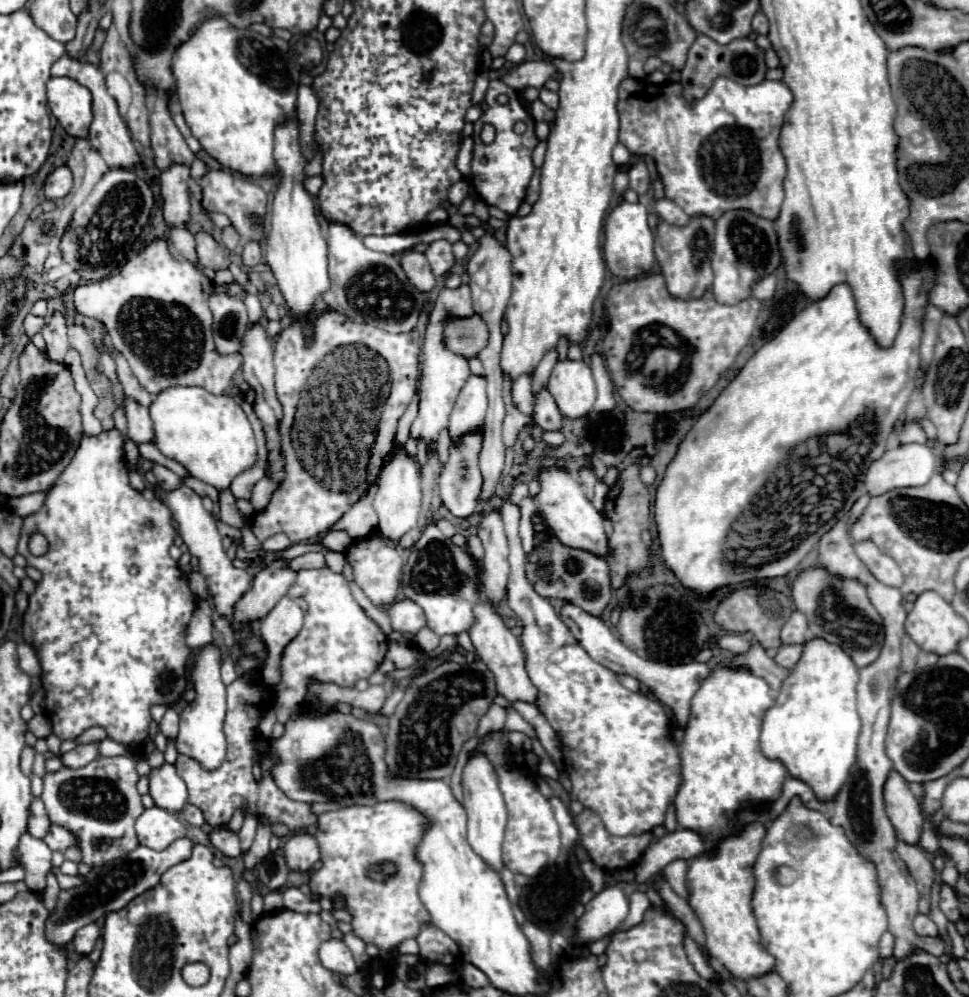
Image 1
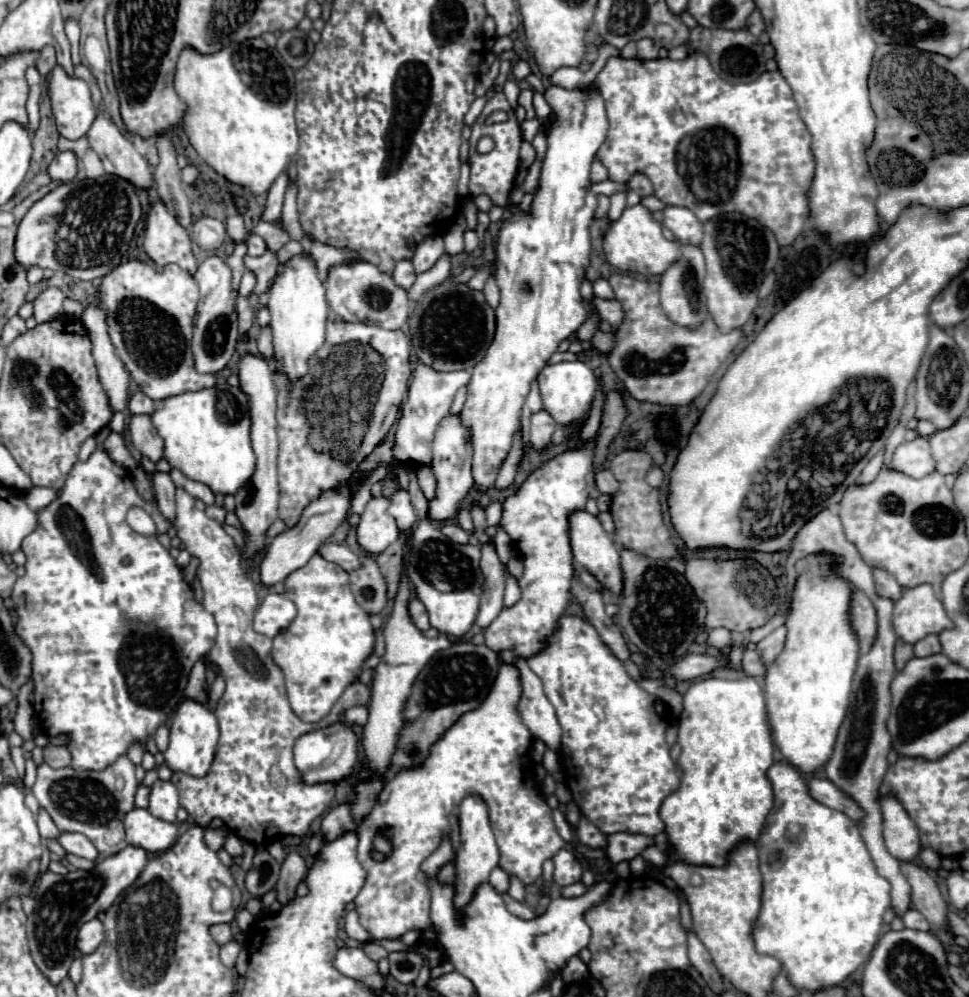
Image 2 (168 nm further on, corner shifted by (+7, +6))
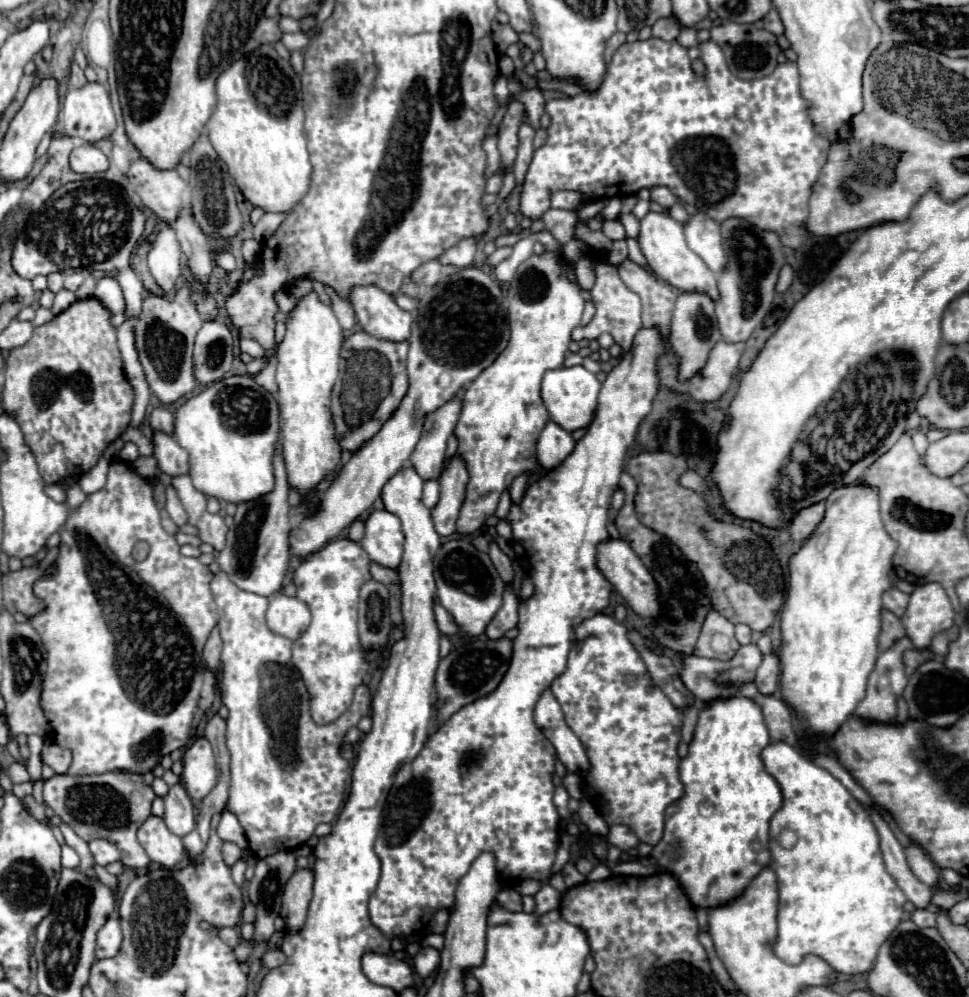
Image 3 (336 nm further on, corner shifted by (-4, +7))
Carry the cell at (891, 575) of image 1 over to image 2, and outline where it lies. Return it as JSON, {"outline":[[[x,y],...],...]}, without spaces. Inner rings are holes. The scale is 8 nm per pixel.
{"outline":[[[873,569],[875,575],[875,591],[879,597],[887,597],[891,601],[897,601],[903,593],[903,587],[897,585],[897,581],[893,577],[889,577],[889,573],[885,573],[883,569]]]}

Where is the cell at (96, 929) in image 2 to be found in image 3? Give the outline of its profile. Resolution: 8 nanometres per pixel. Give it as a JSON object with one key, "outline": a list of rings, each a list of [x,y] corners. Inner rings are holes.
{"outline":[[[108,918],[106,924],[98,932],[96,940],[96,958],[110,958],[116,956],[122,944],[122,932],[120,932],[120,920]]]}

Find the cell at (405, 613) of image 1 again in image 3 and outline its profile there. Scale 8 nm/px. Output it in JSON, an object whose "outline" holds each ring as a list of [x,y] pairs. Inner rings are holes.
{"outline":[[[436,602],[434,604],[434,614],[436,614],[436,624],[438,624],[438,630],[442,632],[442,634],[446,634],[446,636],[450,636],[450,634],[456,634],[458,632],[458,626],[454,624],[454,620],[452,620],[452,616]]]}

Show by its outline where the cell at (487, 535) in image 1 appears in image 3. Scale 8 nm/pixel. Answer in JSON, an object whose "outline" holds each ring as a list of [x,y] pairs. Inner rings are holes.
{"outline":[[[508,584],[504,590],[504,600],[502,600],[500,612],[496,612],[496,616],[490,620],[490,624],[486,628],[486,636],[492,640],[502,638],[502,634],[506,630],[514,628],[516,622],[518,622],[518,598],[516,598],[512,584]]]}

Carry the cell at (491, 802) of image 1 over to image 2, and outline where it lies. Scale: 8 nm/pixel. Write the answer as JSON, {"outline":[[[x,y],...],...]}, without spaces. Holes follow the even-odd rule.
{"outline":[[[465,797],[465,801],[459,807],[459,823],[461,823],[461,847],[457,851],[457,865],[455,865],[455,907],[459,911],[461,919],[461,909],[473,899],[475,891],[479,885],[487,883],[489,873],[497,867],[499,863],[499,849],[495,845],[495,837],[489,825],[487,817],[487,805],[481,801],[481,797]]]}

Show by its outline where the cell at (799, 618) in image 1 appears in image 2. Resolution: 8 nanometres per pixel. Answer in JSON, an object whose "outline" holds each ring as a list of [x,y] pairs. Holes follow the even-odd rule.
{"outline":[[[777,627],[773,633],[769,633],[765,639],[761,639],[755,647],[761,657],[761,663],[765,667],[769,667],[777,659],[777,655],[781,653],[783,645],[785,645],[785,627]]]}

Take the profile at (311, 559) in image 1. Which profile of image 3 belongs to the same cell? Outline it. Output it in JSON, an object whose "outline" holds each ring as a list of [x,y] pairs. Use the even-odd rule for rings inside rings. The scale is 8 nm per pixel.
{"outline":[[[376,562],[370,564],[370,574],[372,574],[374,580],[378,580],[378,582],[382,582],[382,584],[398,582],[398,574],[396,574],[396,570],[390,570],[390,568],[380,566],[380,564],[376,564]]]}

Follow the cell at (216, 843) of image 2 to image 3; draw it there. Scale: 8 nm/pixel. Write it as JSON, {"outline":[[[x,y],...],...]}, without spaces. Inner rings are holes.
{"outline":[[[224,842],[224,846],[222,846],[222,856],[224,856],[226,864],[232,866],[238,858],[242,858],[242,850],[240,850],[234,842]]]}

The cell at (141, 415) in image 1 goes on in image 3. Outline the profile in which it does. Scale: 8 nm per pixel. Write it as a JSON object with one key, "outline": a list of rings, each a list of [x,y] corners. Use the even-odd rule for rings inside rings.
{"outline":[[[154,430],[152,440],[154,440],[154,458],[164,474],[170,476],[188,474],[188,452],[170,434]]]}

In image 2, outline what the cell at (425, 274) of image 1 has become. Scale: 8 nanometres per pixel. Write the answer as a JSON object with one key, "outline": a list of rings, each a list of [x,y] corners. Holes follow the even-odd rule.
{"outline":[[[399,261],[399,263],[395,265],[393,281],[395,281],[399,287],[403,287],[403,289],[411,289],[411,285],[415,283],[415,271],[413,271],[411,261]]]}

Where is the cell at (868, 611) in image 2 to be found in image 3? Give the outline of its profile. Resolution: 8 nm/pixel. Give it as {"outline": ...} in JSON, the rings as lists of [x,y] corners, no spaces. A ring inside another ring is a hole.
{"outline":[[[882,610],[882,630],[878,636],[878,650],[880,652],[888,650],[894,644],[894,640],[898,640],[902,636],[904,636],[904,628],[902,628],[900,618],[896,618],[888,610]]]}

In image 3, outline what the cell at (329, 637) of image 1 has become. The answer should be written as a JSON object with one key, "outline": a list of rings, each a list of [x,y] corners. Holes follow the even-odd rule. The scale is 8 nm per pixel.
{"outline":[[[332,540],[322,550],[306,558],[294,572],[298,588],[296,598],[308,604],[312,624],[294,642],[292,662],[300,670],[310,694],[310,714],[316,724],[330,724],[352,704],[356,686],[362,684],[368,672],[366,650],[358,636],[358,592],[370,580],[370,558],[358,542]]]}

